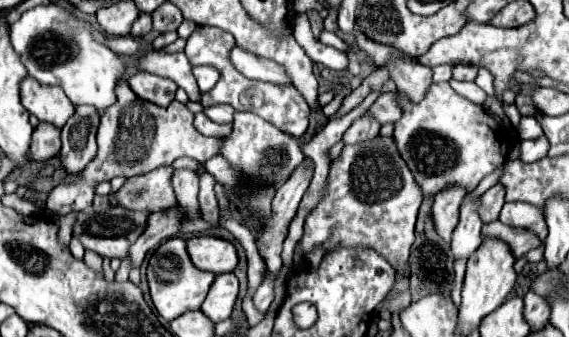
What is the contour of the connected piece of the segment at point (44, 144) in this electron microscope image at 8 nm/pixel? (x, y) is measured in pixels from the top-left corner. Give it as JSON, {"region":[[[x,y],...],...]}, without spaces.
{"region":[[[38,123],[32,133],[30,159],[32,161],[48,161],[60,151],[60,129],[52,123]]]}

